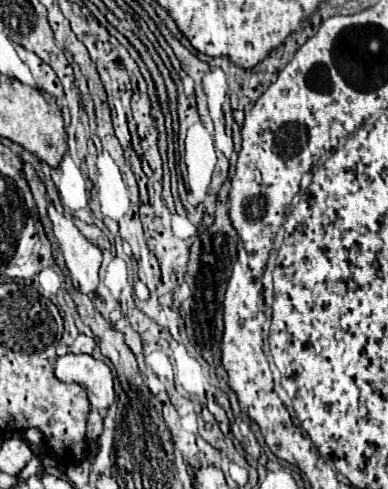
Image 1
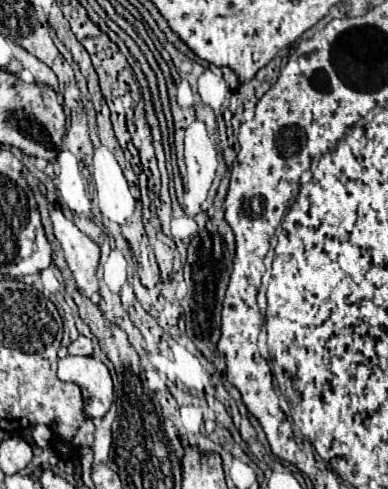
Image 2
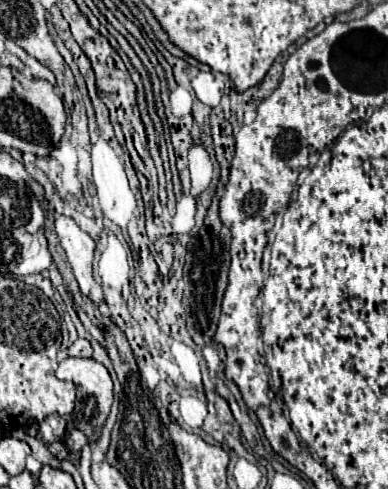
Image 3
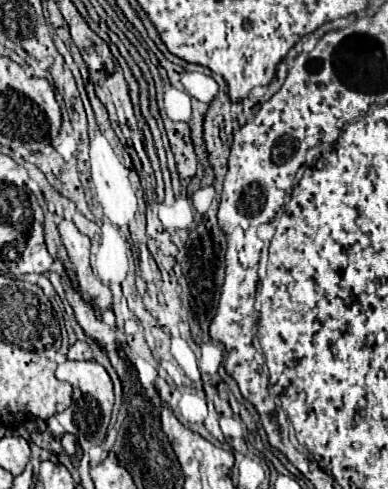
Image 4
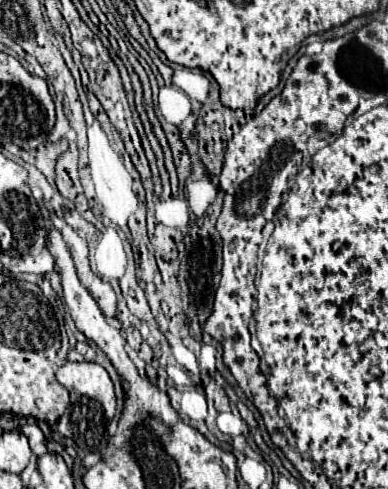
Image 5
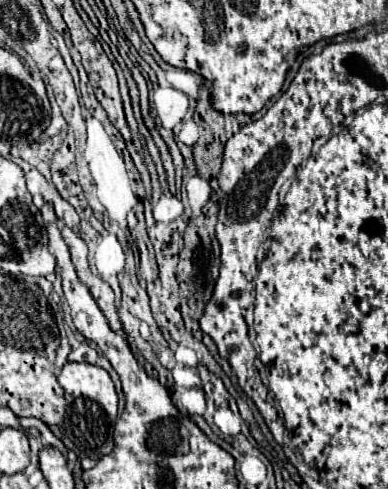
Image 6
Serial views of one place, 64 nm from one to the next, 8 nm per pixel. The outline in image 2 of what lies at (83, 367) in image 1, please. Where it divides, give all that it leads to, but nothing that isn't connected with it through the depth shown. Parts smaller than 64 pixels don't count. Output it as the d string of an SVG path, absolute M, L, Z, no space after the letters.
M66 356L58 362L58 378L74 382L82 388L84 414L96 422L108 412L114 402L112 378L104 362L92 356Z

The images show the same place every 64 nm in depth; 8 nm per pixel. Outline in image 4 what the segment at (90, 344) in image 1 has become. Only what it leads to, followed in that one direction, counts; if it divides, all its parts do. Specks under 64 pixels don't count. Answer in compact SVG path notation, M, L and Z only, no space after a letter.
M78 340L76 344L70 346L68 354L66 354L70 360L92 360L92 350L88 346L88 342L82 342Z

